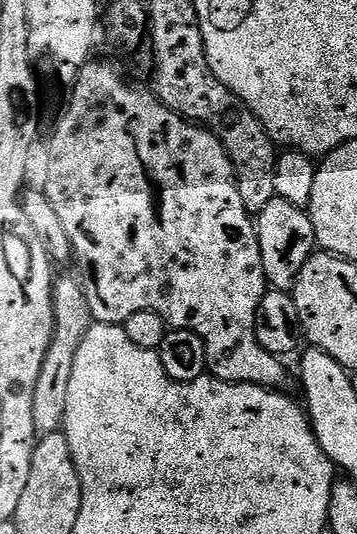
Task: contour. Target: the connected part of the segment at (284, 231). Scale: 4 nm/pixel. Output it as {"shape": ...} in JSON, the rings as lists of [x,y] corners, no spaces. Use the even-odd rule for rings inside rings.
{"shape":[[[274,196],[272,203],[265,205],[261,213],[257,214],[256,224],[258,226],[260,255],[264,263],[267,282],[275,289],[293,290],[294,284],[302,273],[302,268],[316,252],[314,224],[309,212],[280,196]]]}

